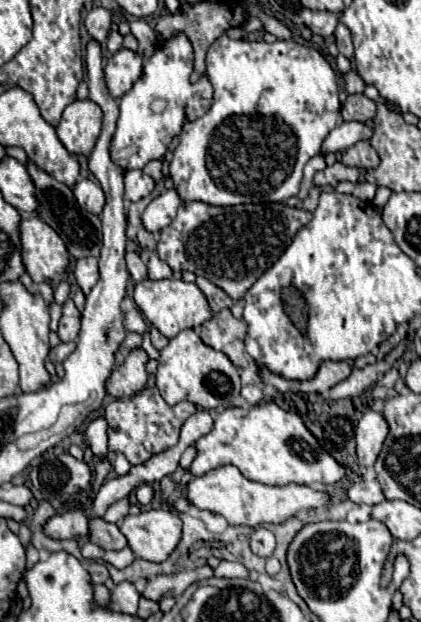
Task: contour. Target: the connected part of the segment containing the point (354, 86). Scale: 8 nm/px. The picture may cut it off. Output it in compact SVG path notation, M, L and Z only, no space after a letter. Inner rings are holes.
M353 69L343 73L341 77L343 77L343 85L345 85L347 93L363 93L365 91L365 81Z

